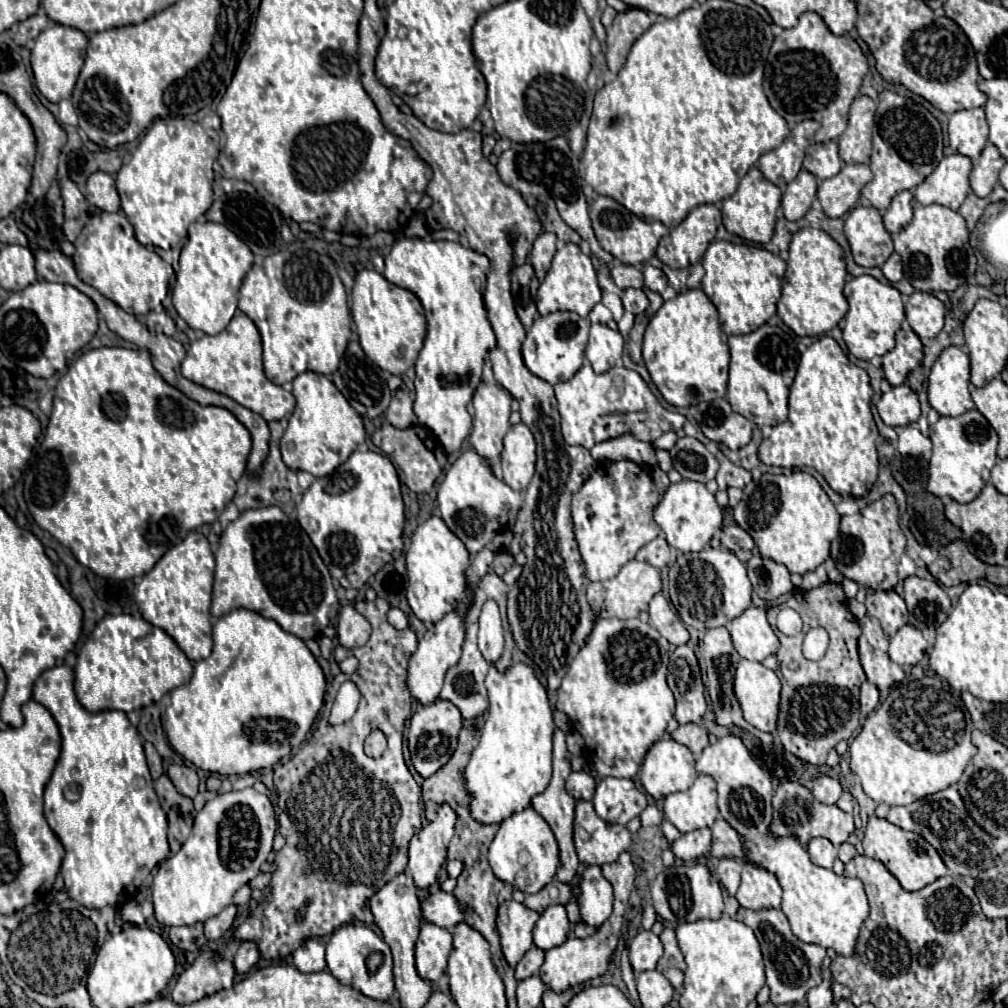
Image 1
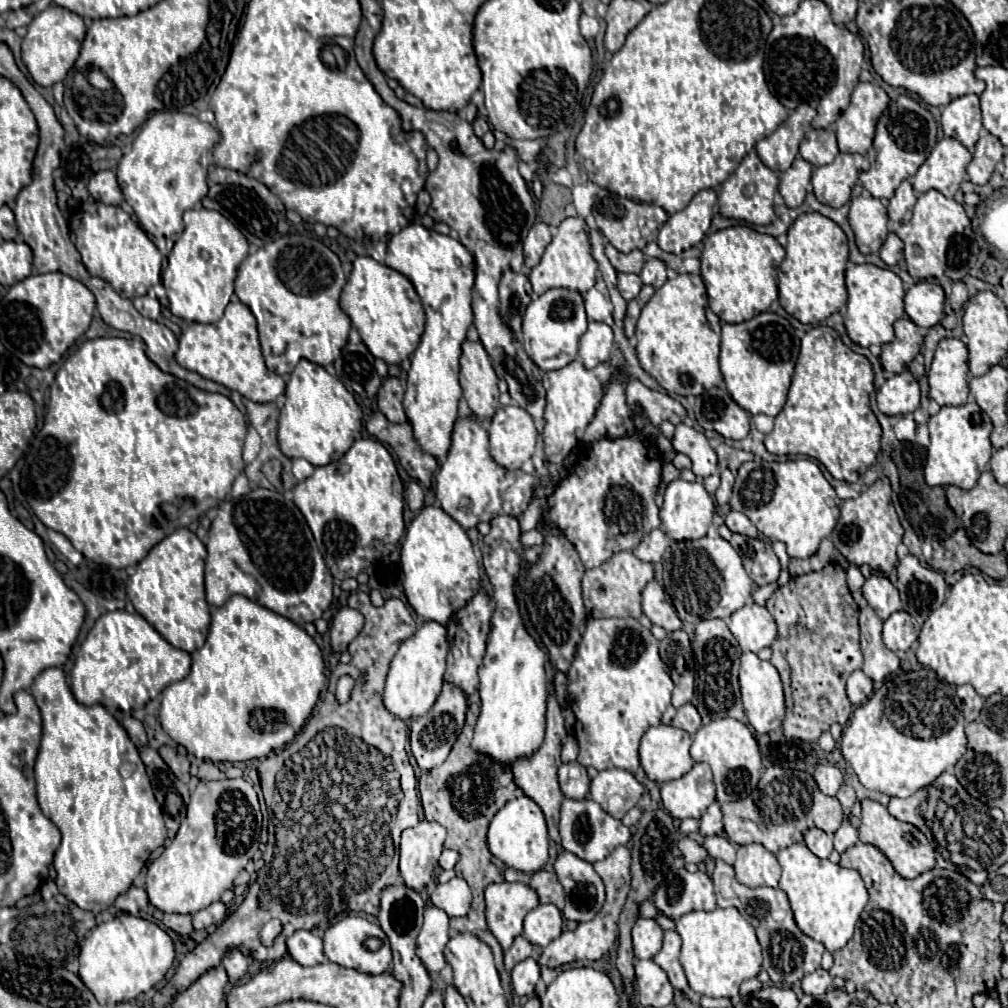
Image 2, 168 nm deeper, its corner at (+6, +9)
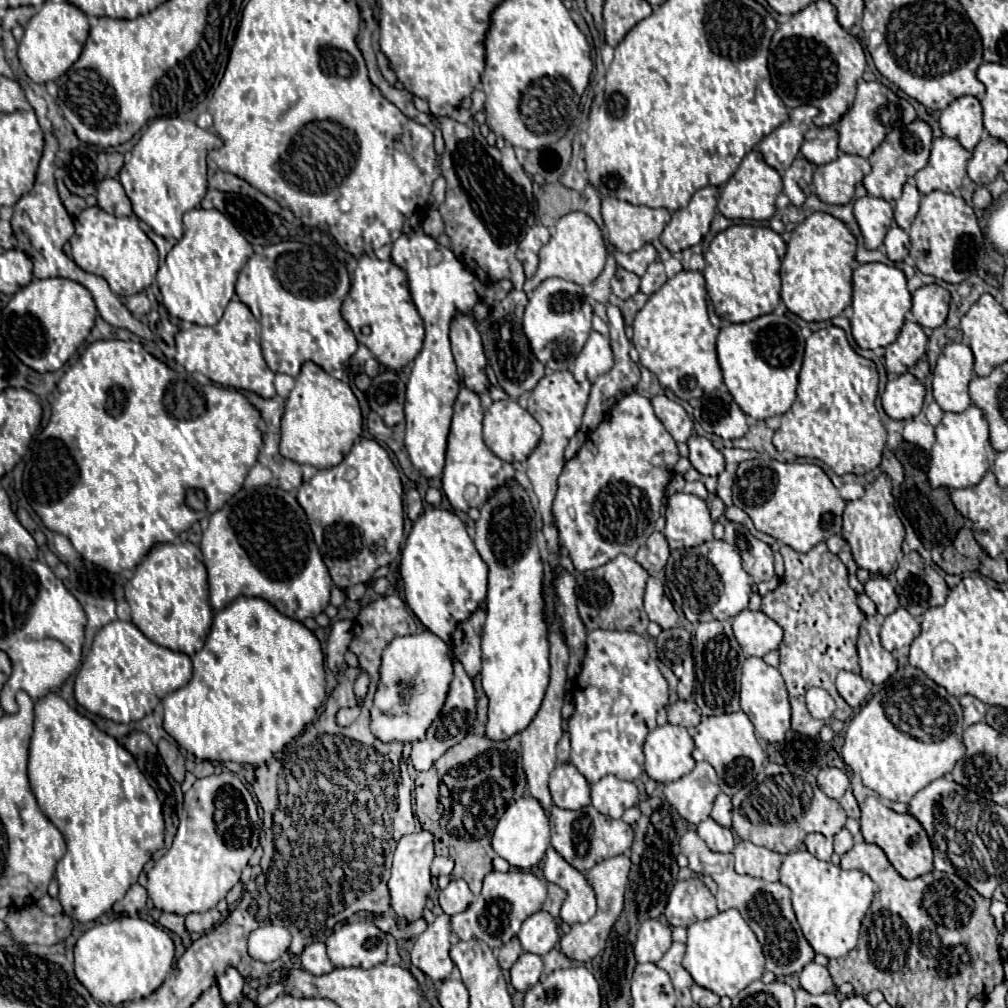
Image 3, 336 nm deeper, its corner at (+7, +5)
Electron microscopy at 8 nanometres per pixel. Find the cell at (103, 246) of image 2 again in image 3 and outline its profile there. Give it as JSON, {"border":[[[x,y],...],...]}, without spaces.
{"border":[[[99,206],[85,208],[79,216],[75,216],[75,234],[69,242],[73,262],[81,270],[105,278],[117,296],[131,296],[133,292],[137,294],[155,280],[159,262],[157,248],[139,228],[133,216],[113,216]]]}

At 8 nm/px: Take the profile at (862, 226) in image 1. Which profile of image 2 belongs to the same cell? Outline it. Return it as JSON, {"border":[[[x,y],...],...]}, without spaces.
{"border":[[[858,196],[850,200],[850,212],[848,212],[850,228],[856,236],[856,246],[862,254],[878,252],[888,236],[888,216],[886,206],[876,198],[864,198]]]}

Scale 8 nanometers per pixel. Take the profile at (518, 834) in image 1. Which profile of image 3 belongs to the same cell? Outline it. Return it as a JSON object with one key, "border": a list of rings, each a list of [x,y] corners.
{"border":[[[523,796],[515,800],[507,808],[507,812],[499,818],[497,828],[493,832],[493,850],[501,858],[505,858],[511,866],[529,870],[531,866],[541,862],[545,850],[549,848],[549,840],[551,840],[551,826],[549,826],[549,818],[543,806],[533,796]]]}

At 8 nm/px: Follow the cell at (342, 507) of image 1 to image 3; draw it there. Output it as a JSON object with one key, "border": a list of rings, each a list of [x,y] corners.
{"border":[[[361,438],[341,464],[317,470],[311,480],[301,484],[297,500],[309,518],[315,542],[319,546],[319,552],[323,554],[323,562],[329,568],[335,586],[345,590],[359,582],[367,584],[377,568],[391,564],[399,556],[399,548],[404,539],[403,494],[399,472],[391,462],[387,450],[375,440],[367,438]]]}

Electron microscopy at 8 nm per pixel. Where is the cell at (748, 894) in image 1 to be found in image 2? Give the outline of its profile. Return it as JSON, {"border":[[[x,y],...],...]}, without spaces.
{"border":[[[762,844],[740,846],[734,862],[734,872],[736,880],[748,888],[776,888],[780,880],[780,864],[776,856],[762,848]]]}

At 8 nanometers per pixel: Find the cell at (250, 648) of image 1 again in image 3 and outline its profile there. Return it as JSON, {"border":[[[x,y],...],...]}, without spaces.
{"border":[[[239,596],[237,600],[233,600],[227,608],[215,612],[215,618],[213,618],[213,626],[211,626],[211,632],[205,640],[205,646],[201,652],[197,652],[193,656],[193,678],[187,686],[171,692],[169,696],[165,696],[163,700],[163,710],[165,710],[165,716],[163,716],[163,728],[169,736],[175,738],[175,742],[179,746],[183,746],[187,752],[195,754],[197,758],[201,760],[209,760],[209,762],[227,762],[227,760],[233,760],[233,762],[239,762],[239,764],[251,764],[251,766],[257,766],[265,760],[269,760],[273,754],[281,752],[293,738],[297,738],[303,728],[317,716],[319,708],[323,706],[323,700],[327,698],[327,692],[325,692],[325,666],[323,666],[323,652],[321,652],[321,644],[319,640],[315,638],[315,634],[311,630],[307,630],[299,620],[293,620],[285,614],[281,614],[275,606],[271,606],[267,600],[263,598],[247,598],[247,596]]]}

